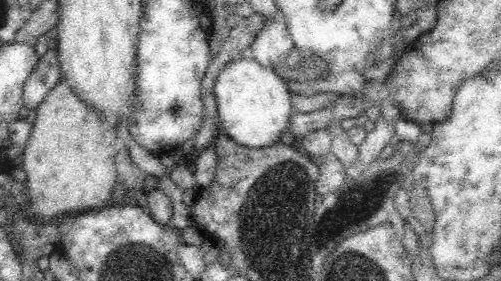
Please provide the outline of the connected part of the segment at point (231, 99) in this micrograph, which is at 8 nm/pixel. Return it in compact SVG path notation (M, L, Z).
M248 56L229 63L218 76L214 88L217 110L219 111L219 126L225 129L226 135L234 143L253 150L266 149L275 143L288 139L287 127L289 127L295 113L292 112L292 92L287 86L287 81L281 79L273 69L262 67L260 63L253 61Z

